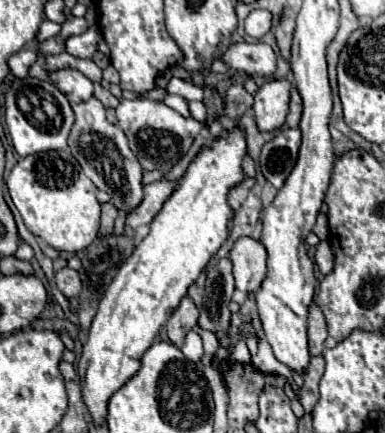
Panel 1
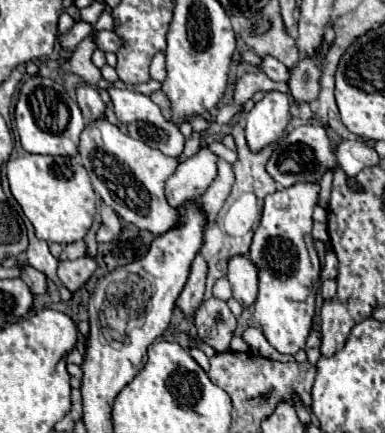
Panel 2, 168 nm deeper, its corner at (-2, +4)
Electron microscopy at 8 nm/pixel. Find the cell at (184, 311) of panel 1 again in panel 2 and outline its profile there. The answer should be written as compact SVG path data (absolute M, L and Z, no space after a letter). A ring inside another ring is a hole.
M202 252L196 254L192 266L190 266L190 274L188 274L188 282L184 286L184 290L178 296L178 306L182 308L182 312L192 314L204 296L204 284L206 284L206 272L208 272L208 264L202 256Z

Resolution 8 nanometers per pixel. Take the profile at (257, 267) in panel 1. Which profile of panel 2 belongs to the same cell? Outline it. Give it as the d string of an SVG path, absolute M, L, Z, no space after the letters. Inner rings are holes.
M236 256L228 262L228 280L232 284L232 296L244 308L254 304L258 278L256 278L256 266L252 266L252 262L248 262L246 256Z

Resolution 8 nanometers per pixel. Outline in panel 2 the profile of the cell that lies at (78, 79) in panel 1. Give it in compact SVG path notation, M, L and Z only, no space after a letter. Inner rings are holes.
M82 86L82 88L78 88L76 102L78 102L80 110L82 110L82 116L88 122L96 122L96 120L104 118L106 104L104 104L104 100L100 98L100 94L98 94L98 90L94 86Z

